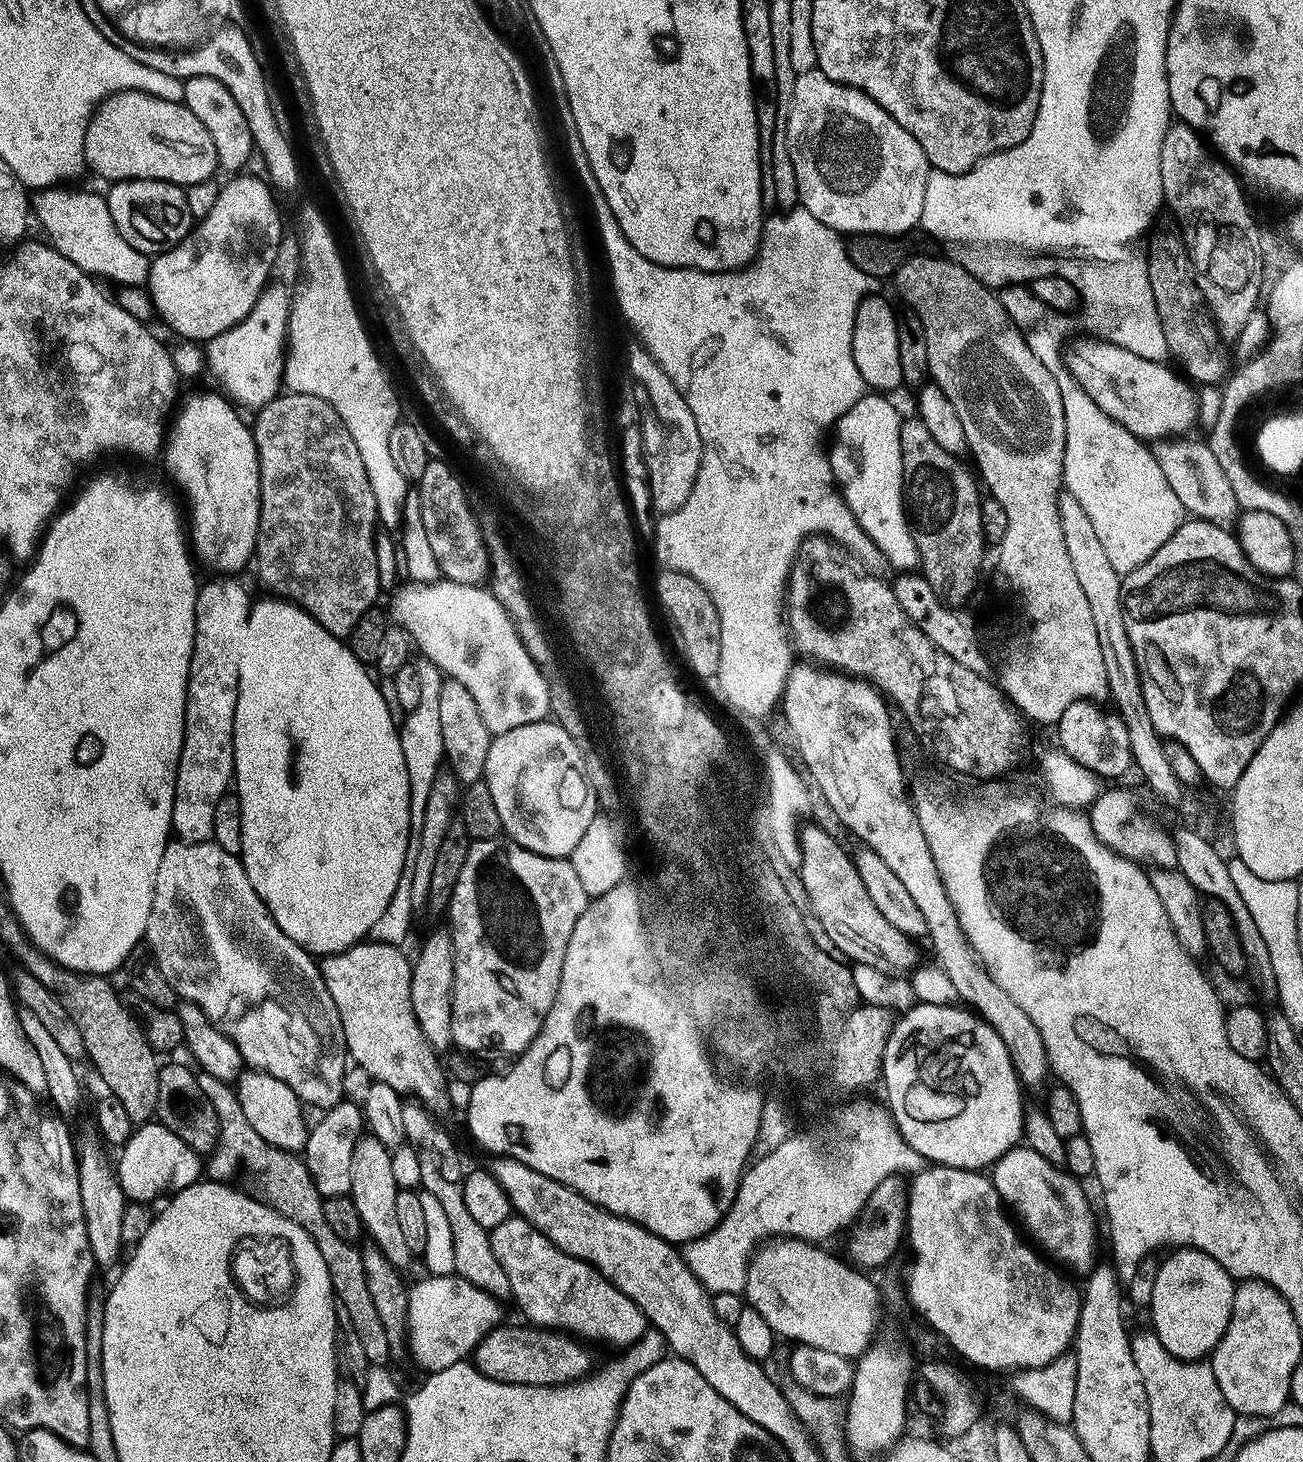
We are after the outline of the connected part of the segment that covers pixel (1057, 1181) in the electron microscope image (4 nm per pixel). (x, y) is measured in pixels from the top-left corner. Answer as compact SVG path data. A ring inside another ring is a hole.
M1017 1146L996 1161L991 1169L990 1177L1003 1203L1009 1209L1013 1208L1015 1214L1032 1236L1031 1241L1053 1263L1062 1264L1074 1270L1082 1270L1082 1272L1089 1271L1095 1265L1096 1222L1081 1184L1066 1173L1065 1169L1056 1167L1048 1160L1044 1160L1038 1152L1034 1152L1027 1146Z

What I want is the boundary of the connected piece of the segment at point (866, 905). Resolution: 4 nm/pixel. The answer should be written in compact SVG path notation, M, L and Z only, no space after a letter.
M808 828L799 833L799 848L801 852L801 866L798 877L801 884L805 886L806 894L809 896L809 904L812 912L822 924L822 929L829 935L833 949L841 957L847 958L856 964L865 964L875 968L877 972L891 974L891 972L911 973L917 967L916 948L908 935L898 930L896 926L890 926L879 912L870 895L866 892L862 878L853 864L853 857L844 853L844 848L824 828Z

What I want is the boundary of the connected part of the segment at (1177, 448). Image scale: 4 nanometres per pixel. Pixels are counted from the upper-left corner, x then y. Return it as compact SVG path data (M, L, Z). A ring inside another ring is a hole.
M1169 438L1153 443L1152 456L1162 466L1162 474L1170 482L1170 490L1174 490L1178 502L1182 502L1185 513L1197 520L1212 520L1212 500L1228 500L1230 496L1226 474L1208 443L1203 439L1188 439L1192 438Z

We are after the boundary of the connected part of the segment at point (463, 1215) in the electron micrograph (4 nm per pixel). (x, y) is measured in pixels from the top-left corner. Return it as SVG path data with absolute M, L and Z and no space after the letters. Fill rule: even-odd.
M404 1102L402 1104L402 1115L405 1141L410 1147L416 1149L418 1166L422 1169L420 1188L425 1192L434 1194L434 1198L438 1198L442 1211L445 1212L446 1219L450 1222L450 1235L454 1238L455 1275L461 1276L463 1280L470 1282L498 1301L507 1301L512 1294L510 1290L510 1278L506 1278L506 1270L502 1270L502 1262L498 1262L498 1258L494 1258L494 1250L490 1246L490 1238L488 1237L489 1231L474 1222L473 1215L466 1210L466 1203L463 1197L466 1168L460 1165L460 1152L456 1149L456 1144L452 1141L451 1134L436 1121L439 1119L419 1102Z

